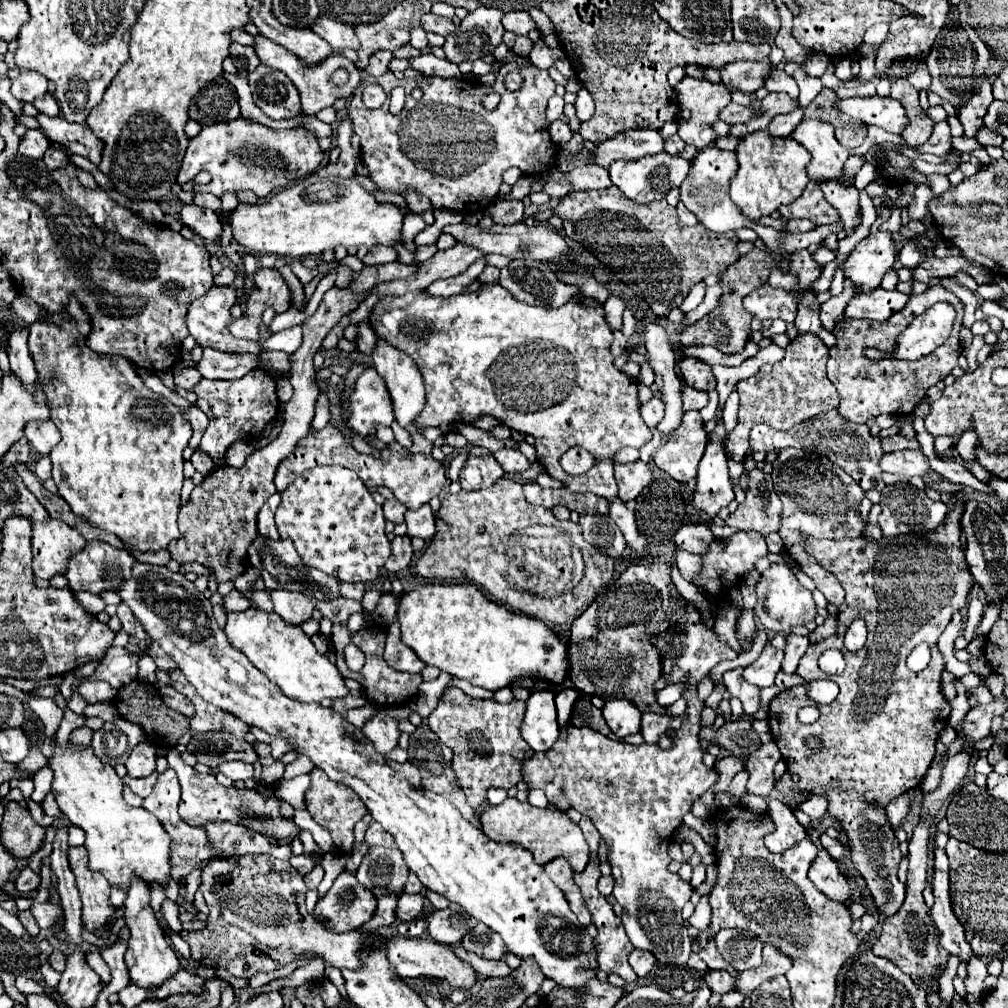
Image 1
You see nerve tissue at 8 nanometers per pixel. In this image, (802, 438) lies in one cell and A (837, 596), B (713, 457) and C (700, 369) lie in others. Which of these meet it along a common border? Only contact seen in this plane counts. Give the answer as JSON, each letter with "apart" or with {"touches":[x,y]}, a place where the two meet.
{"A":{"touches":[827,459]},"B":"apart","C":"apart"}

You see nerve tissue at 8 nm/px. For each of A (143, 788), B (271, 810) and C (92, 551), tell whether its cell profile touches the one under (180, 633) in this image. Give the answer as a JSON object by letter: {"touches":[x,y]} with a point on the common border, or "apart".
{"A":"apart","B":"apart","C":{"touches":[127,579]}}

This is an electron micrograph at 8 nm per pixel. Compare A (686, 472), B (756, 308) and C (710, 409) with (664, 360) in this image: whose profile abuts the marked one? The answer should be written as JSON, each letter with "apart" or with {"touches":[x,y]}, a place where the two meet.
{"A":{"touches":[677,426]},"B":"apart","C":"apart"}

